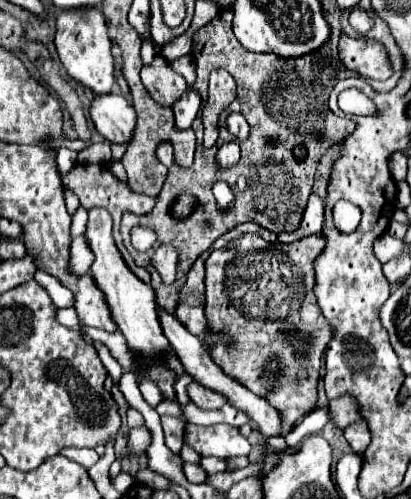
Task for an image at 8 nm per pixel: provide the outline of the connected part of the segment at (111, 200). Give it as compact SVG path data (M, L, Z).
M76 164L76 166L70 170L70 174L66 176L66 184L68 184L70 190L74 190L74 194L80 198L82 206L84 206L87 211L94 208L94 206L100 206L100 208L106 208L106 210L112 214L112 220L114 220L114 240L116 240L116 246L118 246L120 254L124 256L128 268L130 268L140 280L149 284L151 281L150 272L140 266L136 266L134 260L132 260L132 256L128 254L128 250L126 250L124 244L122 244L122 236L120 236L120 216L122 216L122 212L126 212L126 210L134 210L134 212L138 212L138 214L148 214L148 212L152 210L152 206L154 206L154 198L148 198L146 194L136 194L136 192L128 190L128 182L118 180L104 164Z

